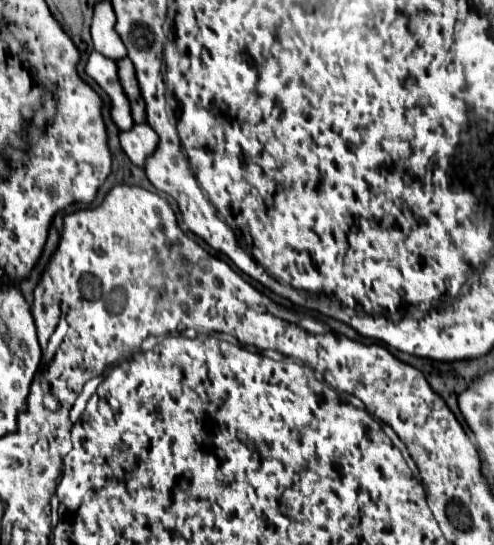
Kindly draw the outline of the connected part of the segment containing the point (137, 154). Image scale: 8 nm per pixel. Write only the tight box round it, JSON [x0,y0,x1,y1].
[120,125,158,167]

